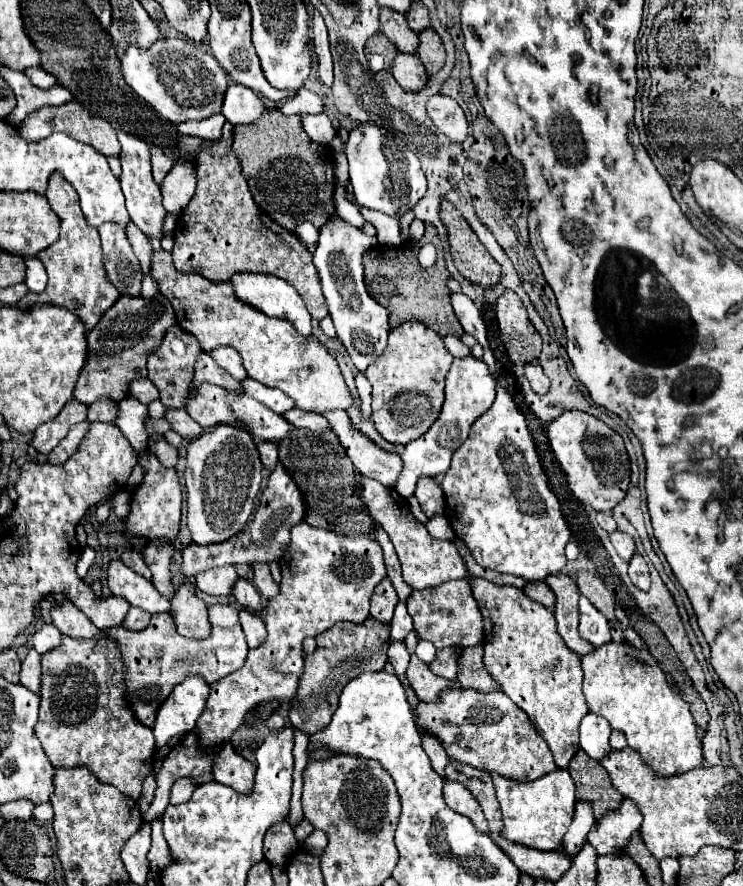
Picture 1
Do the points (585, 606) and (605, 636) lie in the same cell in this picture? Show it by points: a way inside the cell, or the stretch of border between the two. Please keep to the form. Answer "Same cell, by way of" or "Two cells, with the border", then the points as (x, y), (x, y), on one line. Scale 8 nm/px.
Same cell, by way of (602, 628)

